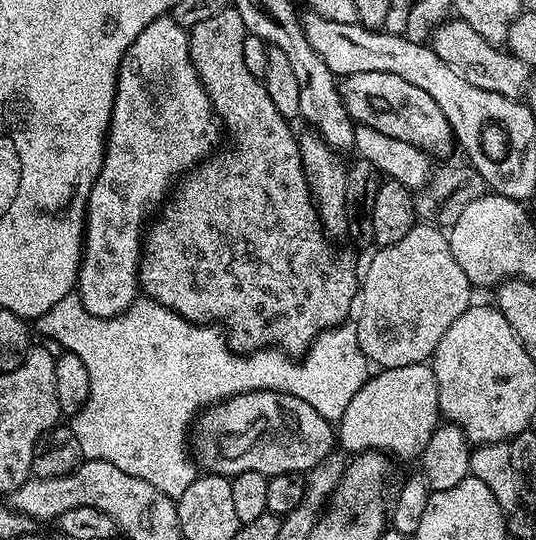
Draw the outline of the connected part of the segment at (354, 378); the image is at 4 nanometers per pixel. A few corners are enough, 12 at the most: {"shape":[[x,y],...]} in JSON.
{"shape":[[146,296],[33,326],[89,371],[84,459],[176,500],[208,406],[276,390],[335,424],[369,377],[351,320],[298,360],[236,354]]}

